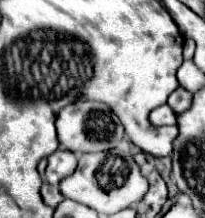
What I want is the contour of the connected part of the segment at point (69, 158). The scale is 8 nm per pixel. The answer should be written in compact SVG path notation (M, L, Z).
M56 150L54 154L48 156L48 168L46 168L46 182L48 184L58 184L66 176L70 176L76 170L76 154L68 150Z

